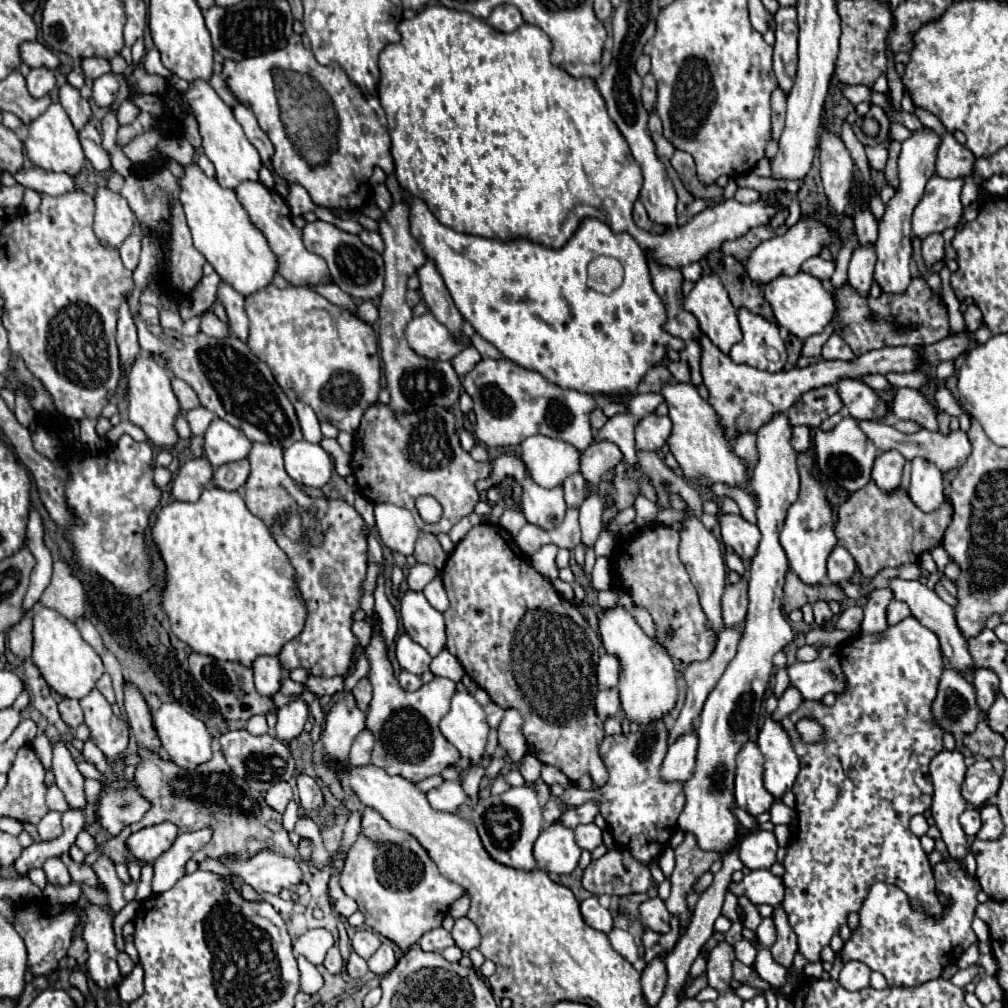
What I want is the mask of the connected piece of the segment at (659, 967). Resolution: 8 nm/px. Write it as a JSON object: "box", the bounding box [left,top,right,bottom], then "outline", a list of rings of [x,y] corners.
{"box":[642,955,668,1005],"outline":[[[666,955],[654,957],[642,971],[642,991],[650,1005],[658,1005],[660,997],[664,995],[664,987],[666,987],[666,979],[668,979],[664,959],[666,959]]]}

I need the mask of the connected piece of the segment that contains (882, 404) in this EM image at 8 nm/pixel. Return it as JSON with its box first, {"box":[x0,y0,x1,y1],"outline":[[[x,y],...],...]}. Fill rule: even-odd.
{"box":[836,379,890,421],"outline":[[[842,379],[842,383],[838,383],[836,387],[854,419],[858,419],[858,421],[860,419],[868,419],[868,421],[886,419],[886,415],[890,411],[886,401],[874,389],[870,389],[864,381]]]}

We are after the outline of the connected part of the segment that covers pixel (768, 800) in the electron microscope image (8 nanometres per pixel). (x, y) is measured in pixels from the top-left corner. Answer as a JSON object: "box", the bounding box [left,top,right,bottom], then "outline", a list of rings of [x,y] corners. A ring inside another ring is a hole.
{"box":[734,741,774,815],"outline":[[[754,741],[742,745],[736,757],[736,779],[734,779],[734,799],[736,805],[750,815],[760,815],[774,803],[772,795],[762,783],[764,757]]]}

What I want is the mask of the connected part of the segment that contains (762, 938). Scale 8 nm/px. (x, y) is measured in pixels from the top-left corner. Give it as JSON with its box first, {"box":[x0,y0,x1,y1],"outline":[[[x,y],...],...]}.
{"box":[756,917,776,947],"outline":[[[770,917],[762,919],[762,923],[760,923],[758,931],[756,931],[756,937],[758,937],[758,941],[764,947],[772,947],[774,945],[774,941],[776,941],[776,927],[774,927],[774,923],[772,923]]]}

